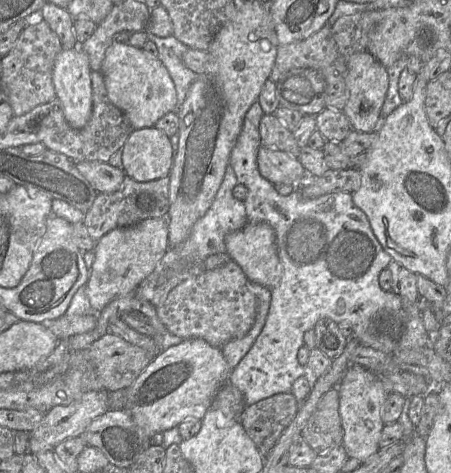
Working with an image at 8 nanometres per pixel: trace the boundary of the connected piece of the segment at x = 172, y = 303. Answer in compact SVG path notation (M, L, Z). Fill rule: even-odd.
M232 259L213 270L206 270L186 279L173 288L165 301L156 307L157 316L167 330L183 340L201 338L221 348L229 341L243 338L252 328L256 317L256 298L248 288L246 275Z

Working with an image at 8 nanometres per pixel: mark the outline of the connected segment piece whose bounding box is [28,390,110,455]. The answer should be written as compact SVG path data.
M106 390L88 391L69 405L51 408L43 420L29 433L29 453L35 455L42 451L53 450L62 441L81 435L88 425L109 410L110 392Z

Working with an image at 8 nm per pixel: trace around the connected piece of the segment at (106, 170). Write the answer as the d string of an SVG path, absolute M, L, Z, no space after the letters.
M83 161L75 163L75 166L97 193L117 191L126 176L122 168L107 162Z

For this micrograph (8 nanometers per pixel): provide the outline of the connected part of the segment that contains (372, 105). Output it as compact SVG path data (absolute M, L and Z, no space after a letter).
M368 51L354 53L347 61L345 82L349 90L349 99L343 112L351 129L364 133L378 131L385 119L380 117L380 113L389 86L387 69Z

